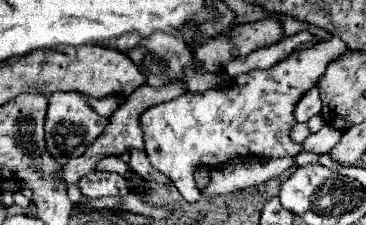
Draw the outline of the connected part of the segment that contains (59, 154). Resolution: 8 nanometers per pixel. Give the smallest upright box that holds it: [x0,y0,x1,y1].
[45,92,108,164]

